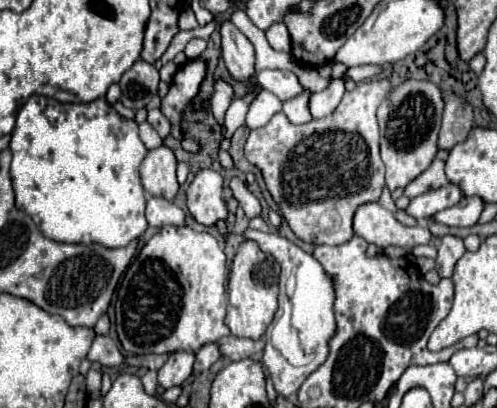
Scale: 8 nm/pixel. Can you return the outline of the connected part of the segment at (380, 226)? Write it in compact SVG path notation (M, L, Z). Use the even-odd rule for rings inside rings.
M364 203L362 207L358 207L352 227L358 237L382 249L390 245L412 249L416 245L432 241L432 235L426 227L404 227L388 209L380 207L378 203Z

